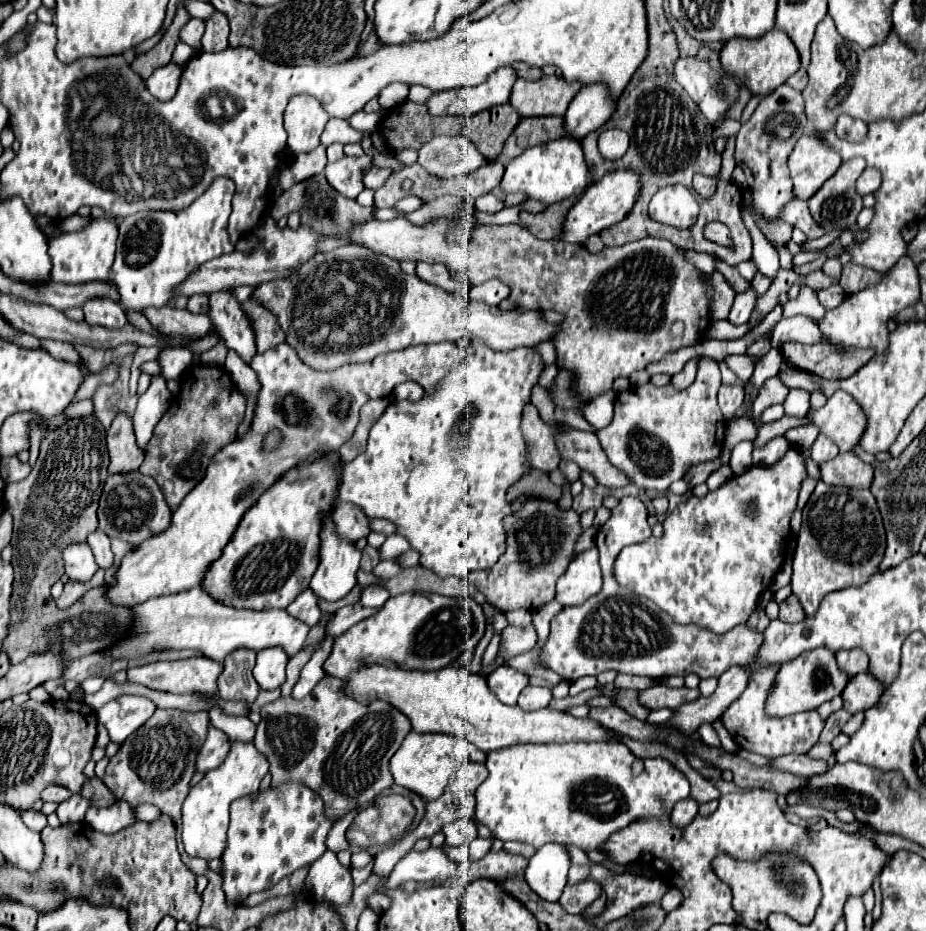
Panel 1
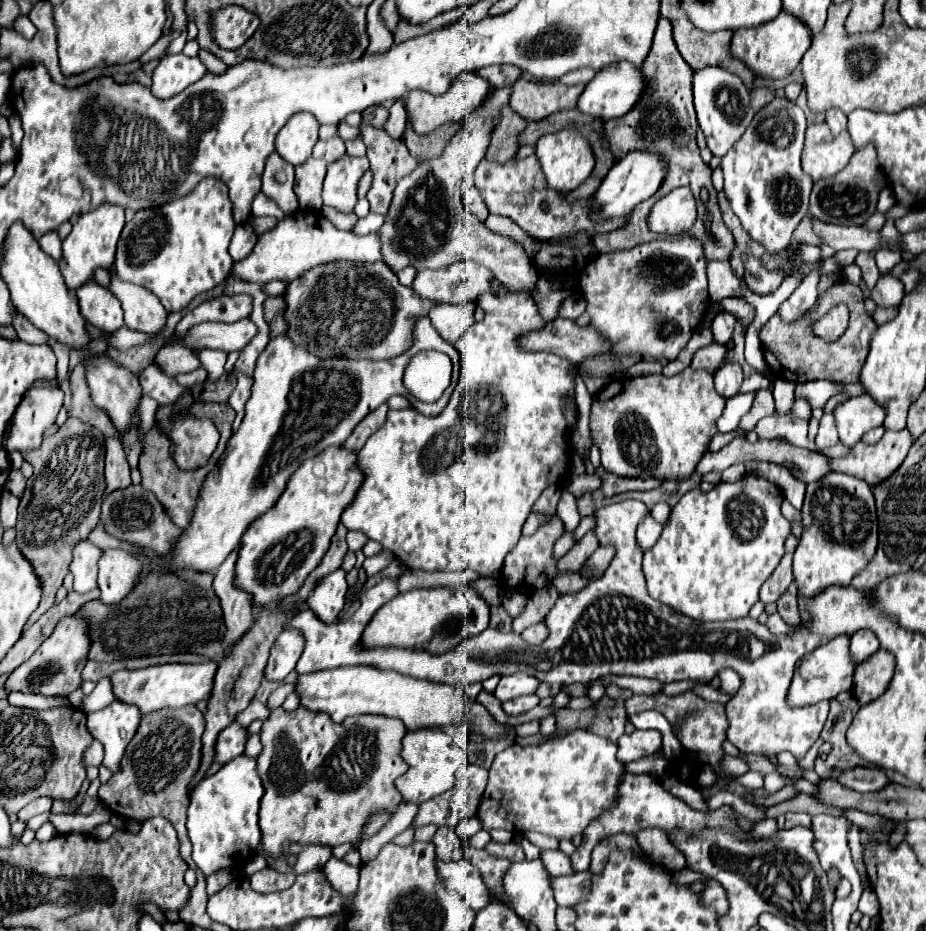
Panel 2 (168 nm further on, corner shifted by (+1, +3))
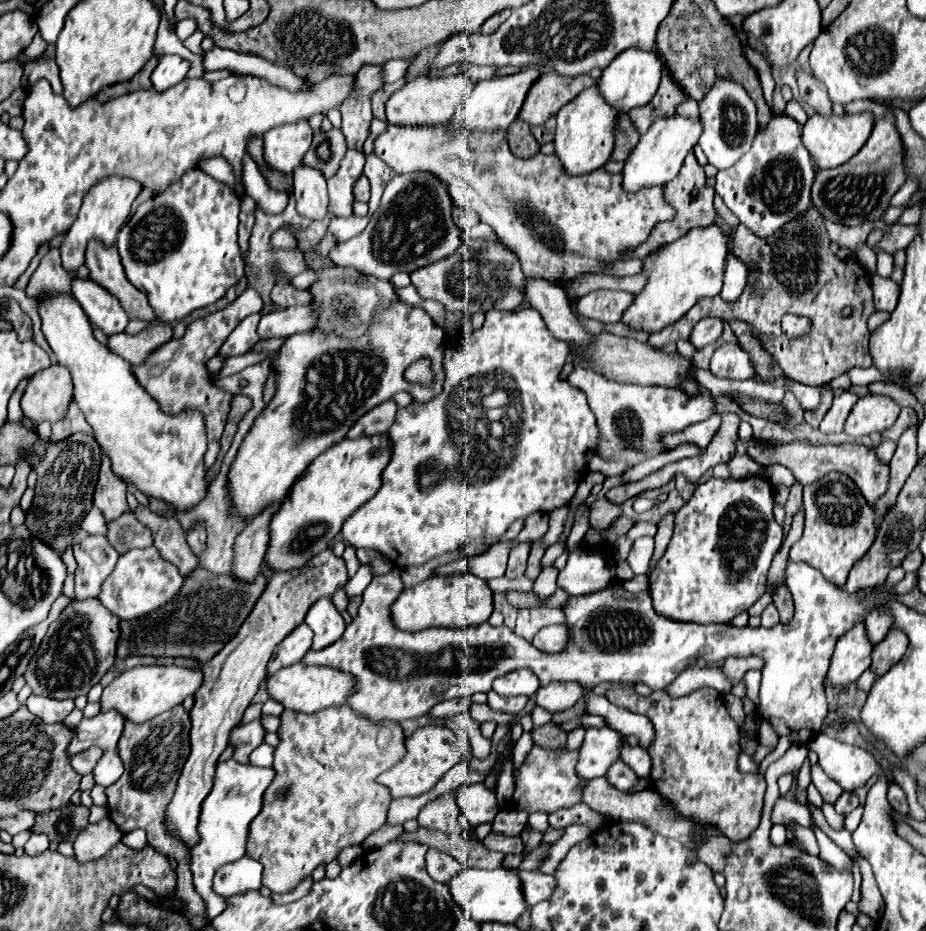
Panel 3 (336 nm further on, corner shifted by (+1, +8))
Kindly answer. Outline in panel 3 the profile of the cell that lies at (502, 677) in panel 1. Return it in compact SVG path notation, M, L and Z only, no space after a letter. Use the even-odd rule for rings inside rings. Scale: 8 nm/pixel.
M528 669L510 671L508 675L502 675L500 679L496 679L492 685L492 689L502 697L514 697L514 695L532 697L538 691L538 687L540 687L538 677Z

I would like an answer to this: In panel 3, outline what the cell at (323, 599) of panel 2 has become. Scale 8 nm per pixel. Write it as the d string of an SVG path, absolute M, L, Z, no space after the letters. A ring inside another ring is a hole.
M320 599L316 601L304 623L314 631L314 643L312 643L312 651L318 651L318 649L324 649L328 645L332 645L336 639L340 639L340 635L344 633L344 619L342 615L334 609L332 605L332 599Z

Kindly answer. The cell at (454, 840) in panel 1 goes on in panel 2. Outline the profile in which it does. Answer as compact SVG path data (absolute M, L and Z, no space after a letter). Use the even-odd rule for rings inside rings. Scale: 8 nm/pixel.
M438 828L436 838L432 838L436 844L436 856L442 860L460 860L464 858L464 842L456 834L454 828ZM436 840L436 842L434 842Z

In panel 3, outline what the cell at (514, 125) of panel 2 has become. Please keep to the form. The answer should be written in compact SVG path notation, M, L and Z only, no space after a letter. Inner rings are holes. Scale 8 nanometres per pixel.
M516 119L510 129L508 129L508 143L510 143L510 151L518 157L532 157L540 151L538 141L534 139L534 135L530 133L530 125Z

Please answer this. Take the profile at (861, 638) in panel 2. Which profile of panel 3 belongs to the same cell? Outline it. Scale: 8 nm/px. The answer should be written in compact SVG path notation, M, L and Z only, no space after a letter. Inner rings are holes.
M872 611L864 623L866 623L866 631L868 631L870 641L880 643L892 627L892 615L886 611Z

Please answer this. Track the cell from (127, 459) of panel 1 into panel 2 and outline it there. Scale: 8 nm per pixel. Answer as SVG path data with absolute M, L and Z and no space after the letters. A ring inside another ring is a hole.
M120 436L106 440L106 490L128 488L132 484L130 464L122 446Z

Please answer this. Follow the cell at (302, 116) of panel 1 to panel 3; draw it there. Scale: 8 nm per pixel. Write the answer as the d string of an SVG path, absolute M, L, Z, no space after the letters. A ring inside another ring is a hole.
M296 121L282 127L274 127L262 135L264 161L270 169L280 173L292 173L302 163L304 153L312 143L312 129L308 121Z

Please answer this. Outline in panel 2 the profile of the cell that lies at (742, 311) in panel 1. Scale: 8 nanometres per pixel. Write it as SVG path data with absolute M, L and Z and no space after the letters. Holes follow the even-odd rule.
M722 310L722 312L714 318L714 322L712 322L714 340L716 340L718 344L726 344L726 342L730 340L732 332L734 332L734 326L736 326L736 316L730 314L730 312L726 312L726 310Z

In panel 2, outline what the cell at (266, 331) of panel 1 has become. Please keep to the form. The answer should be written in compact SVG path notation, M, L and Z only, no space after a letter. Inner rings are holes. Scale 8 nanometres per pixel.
M268 296L268 300L264 302L264 318L268 320L268 326L270 326L270 338L286 334L288 326L284 320L284 310L286 310L286 304L282 296Z

